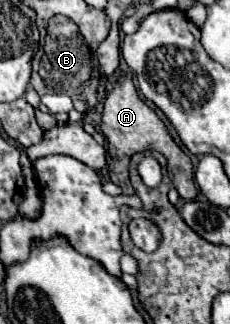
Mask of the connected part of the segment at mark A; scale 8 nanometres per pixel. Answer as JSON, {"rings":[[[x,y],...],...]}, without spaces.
{"rings":[[[121,76],[117,80],[115,88],[105,98],[101,132],[107,138],[107,146],[109,146],[109,156],[111,156],[109,172],[111,172],[111,180],[115,184],[119,184],[125,194],[133,194],[133,186],[129,184],[129,178],[127,178],[131,156],[137,154],[137,152],[143,152],[143,150],[157,150],[157,152],[161,152],[167,158],[169,176],[171,176],[171,182],[177,188],[179,196],[183,200],[193,200],[197,196],[197,188],[195,188],[195,182],[193,182],[193,166],[191,166],[189,156],[173,142],[171,134],[167,132],[165,124],[159,120],[155,110],[149,108],[139,98],[133,82],[129,78],[125,78],[125,76]]]}

